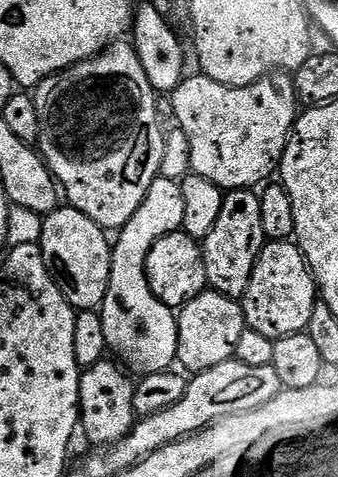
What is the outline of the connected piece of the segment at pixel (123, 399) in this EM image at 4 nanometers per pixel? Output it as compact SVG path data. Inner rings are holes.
M104 360L102 362L98 362L97 364L93 364L92 366L86 367L79 375L79 416L81 419L81 434L84 434L85 437L88 438L89 441L92 442L92 447L102 448L104 446L112 446L114 442L120 442L125 435L129 433L131 429L134 428L135 423L137 421L137 415L135 413L135 409L133 408L133 396L135 395L135 382L132 381L129 377L128 371L124 369L122 365L118 361L113 360L114 362L110 362L110 360Z

